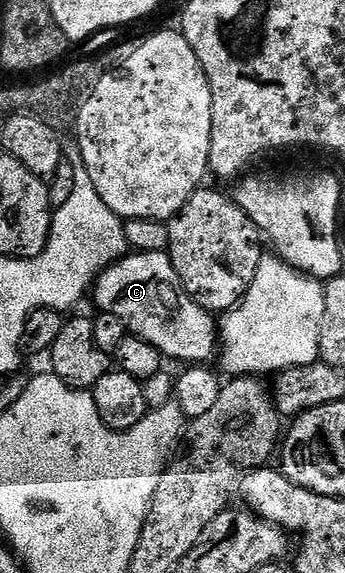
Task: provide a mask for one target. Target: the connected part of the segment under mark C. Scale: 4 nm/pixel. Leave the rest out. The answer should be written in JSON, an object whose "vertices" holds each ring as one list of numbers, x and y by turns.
{"vertices":[[138,252,128,253,118,262,107,267,93,285,93,295,100,311,117,316,126,329,134,337,143,338,153,348,163,353,164,359,176,358,182,364,207,364,217,354,217,322,213,320,212,311,198,306,192,298,187,295,177,272,173,268,170,257,162,254,140,254]]}

